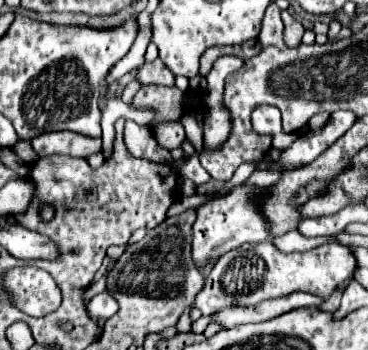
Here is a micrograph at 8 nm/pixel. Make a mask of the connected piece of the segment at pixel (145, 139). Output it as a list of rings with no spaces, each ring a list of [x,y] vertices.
[[[126,120],[123,137],[127,149],[134,157],[146,158],[156,163],[168,165],[173,163],[170,151],[159,147],[149,128]]]

